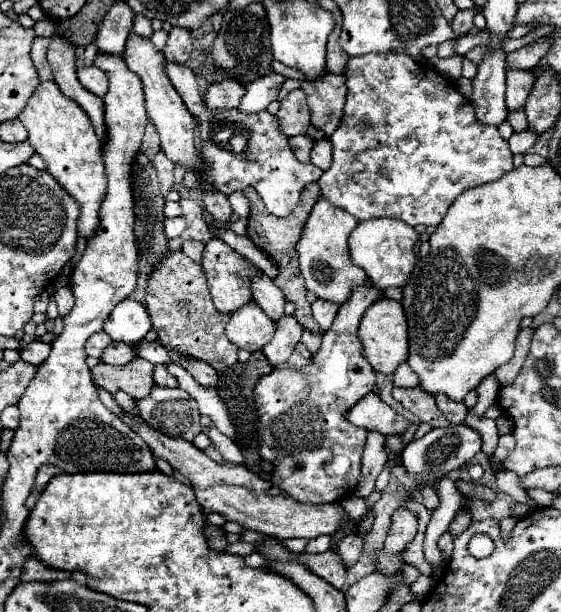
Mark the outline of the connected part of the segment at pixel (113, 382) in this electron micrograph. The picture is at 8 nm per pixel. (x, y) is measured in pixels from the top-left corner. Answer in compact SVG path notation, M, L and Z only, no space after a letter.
M133 358L125 366L97 364L93 370L93 380L97 386L105 388L109 394L117 390L127 392L133 398L143 398L153 388L153 364L143 358Z

